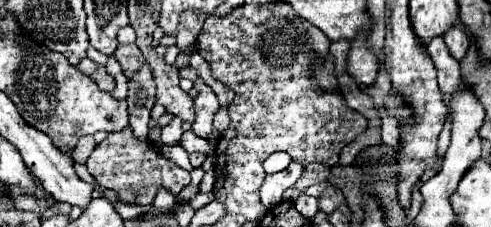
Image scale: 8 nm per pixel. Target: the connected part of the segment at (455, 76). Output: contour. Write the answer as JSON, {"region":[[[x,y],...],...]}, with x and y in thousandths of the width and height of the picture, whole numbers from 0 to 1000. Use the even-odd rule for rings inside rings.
{"region":[[[888,154],[880,163],[880,181],[872,189],[872,233],[880,242],[880,269],[892,304],[892,374],[896,374],[896,401],[900,419],[912,436],[921,392],[929,392],[929,374],[937,374],[937,286],[933,269],[916,242],[908,189],[904,189],[904,163],[900,154]]]}

